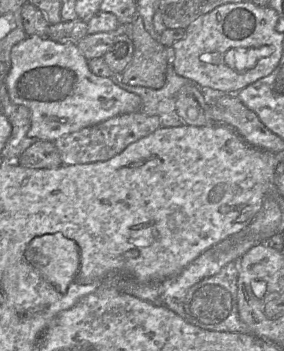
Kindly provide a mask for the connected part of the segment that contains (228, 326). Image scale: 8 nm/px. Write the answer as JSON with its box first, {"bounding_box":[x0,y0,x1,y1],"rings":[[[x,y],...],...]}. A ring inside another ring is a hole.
{"bounding_box":[184,262,251,334],"rings":[[[231,262],[217,274],[193,285],[187,292],[184,307],[188,323],[218,332],[251,334],[247,325],[240,319],[237,306],[238,264]]]}

